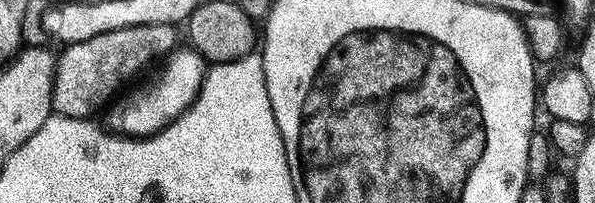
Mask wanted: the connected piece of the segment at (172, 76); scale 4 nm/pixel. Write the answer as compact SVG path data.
M180 46L163 61L162 67L164 69L149 84L125 91L107 109L109 112L106 124L111 131L133 138L152 136L161 132L174 118L181 116L194 102L201 86L204 85L206 61L191 46Z

